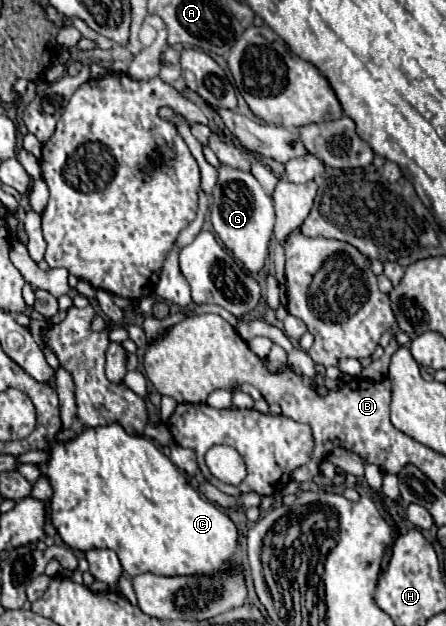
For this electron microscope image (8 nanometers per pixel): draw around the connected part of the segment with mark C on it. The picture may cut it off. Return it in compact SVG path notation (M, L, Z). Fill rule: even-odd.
M114 422L98 428L84 428L68 442L52 440L48 456L46 478L54 492L48 504L50 520L70 548L82 552L110 548L118 554L124 572L130 576L144 572L162 576L214 574L232 568L238 540L234 522L218 510L216 504L208 502L152 440L130 436Z

